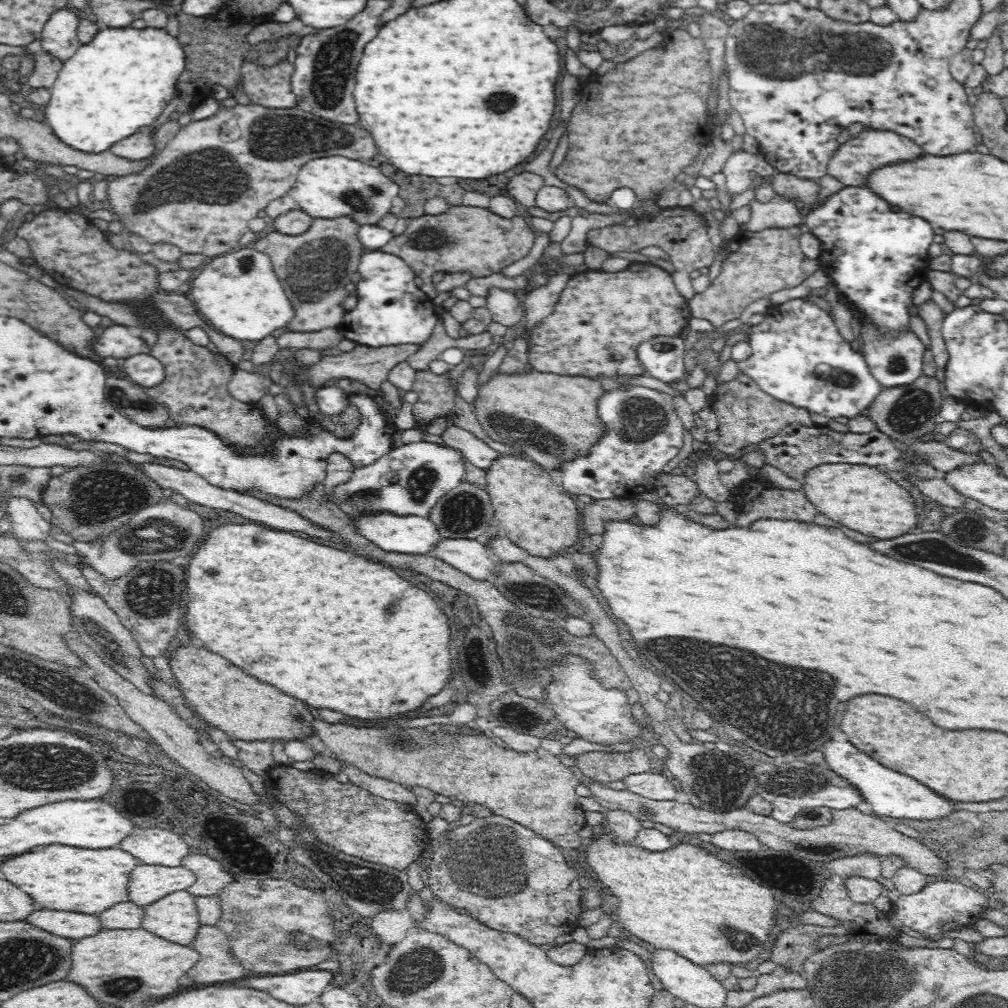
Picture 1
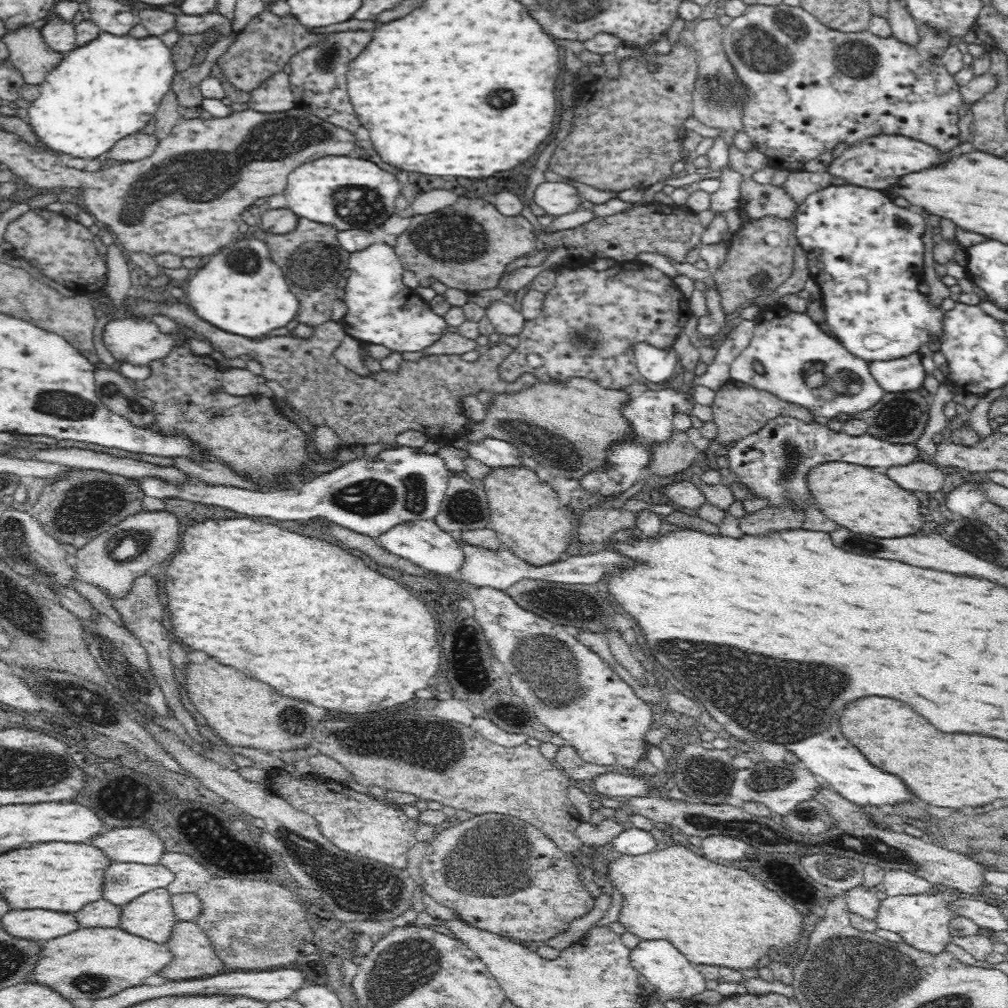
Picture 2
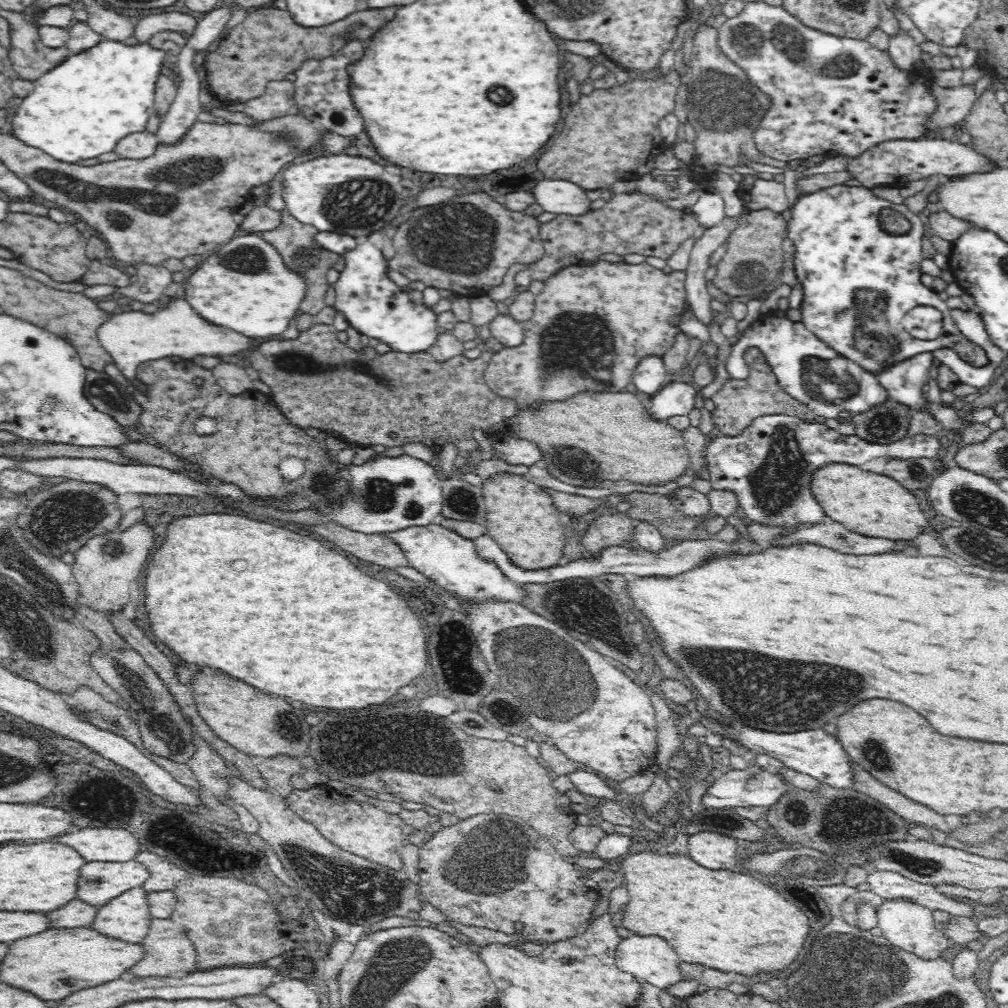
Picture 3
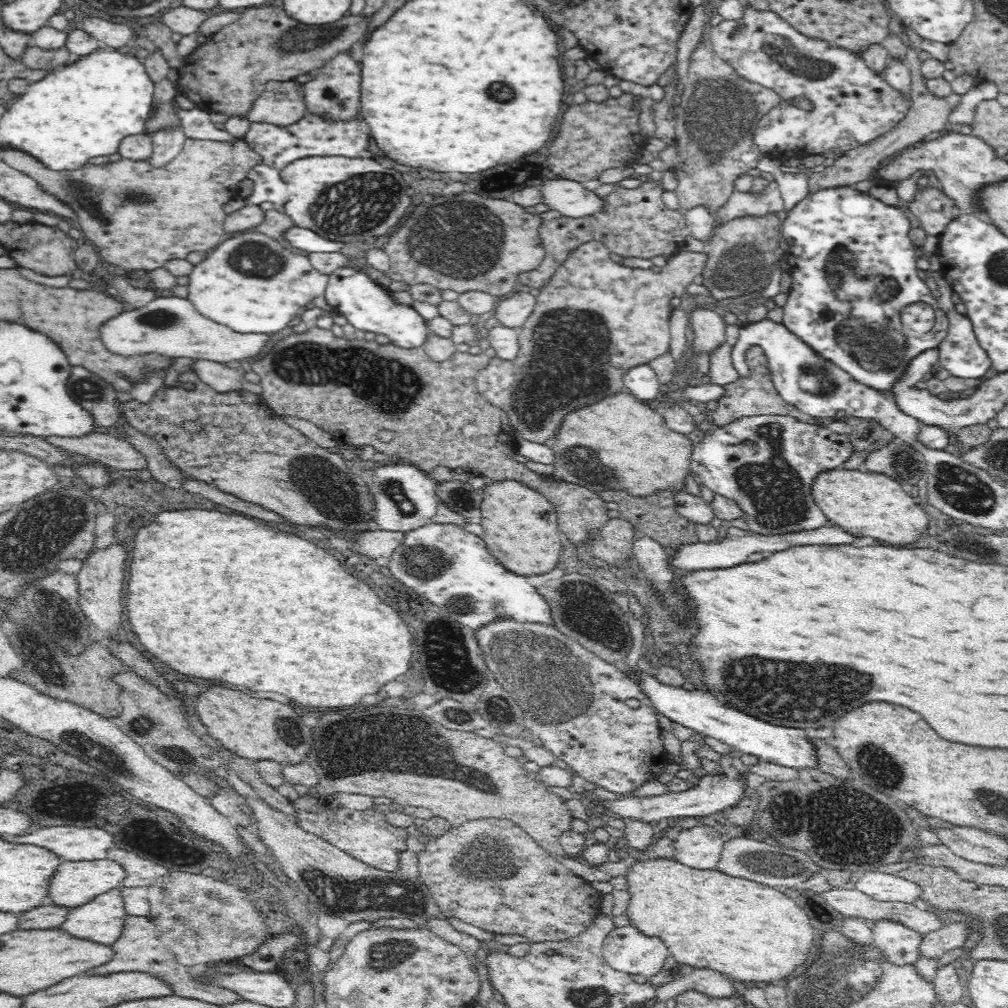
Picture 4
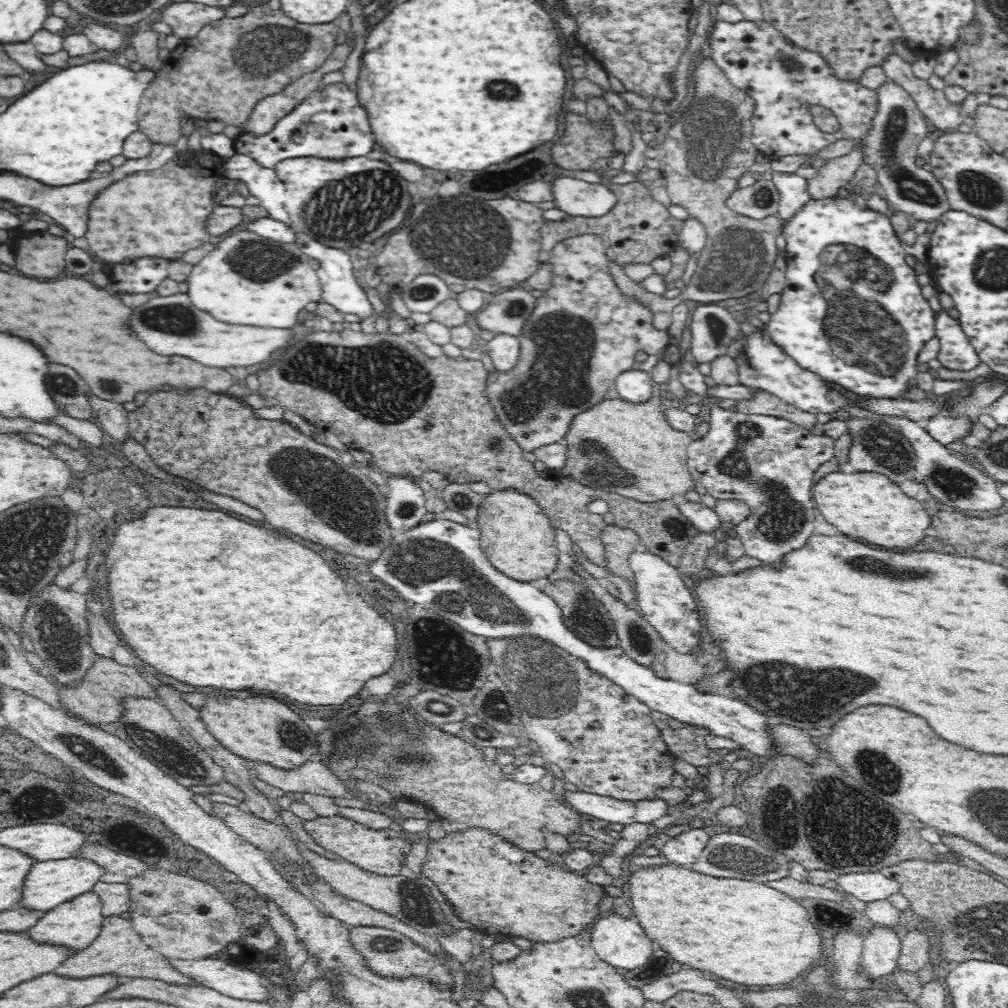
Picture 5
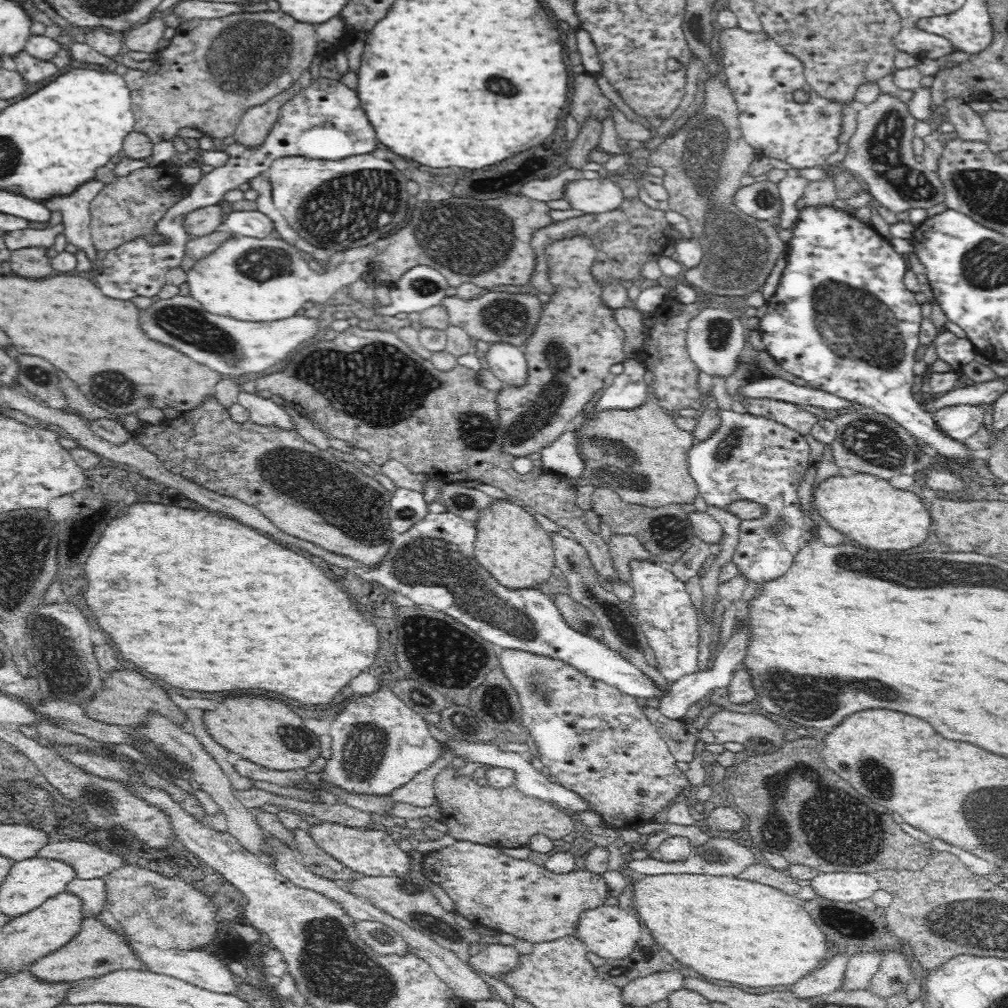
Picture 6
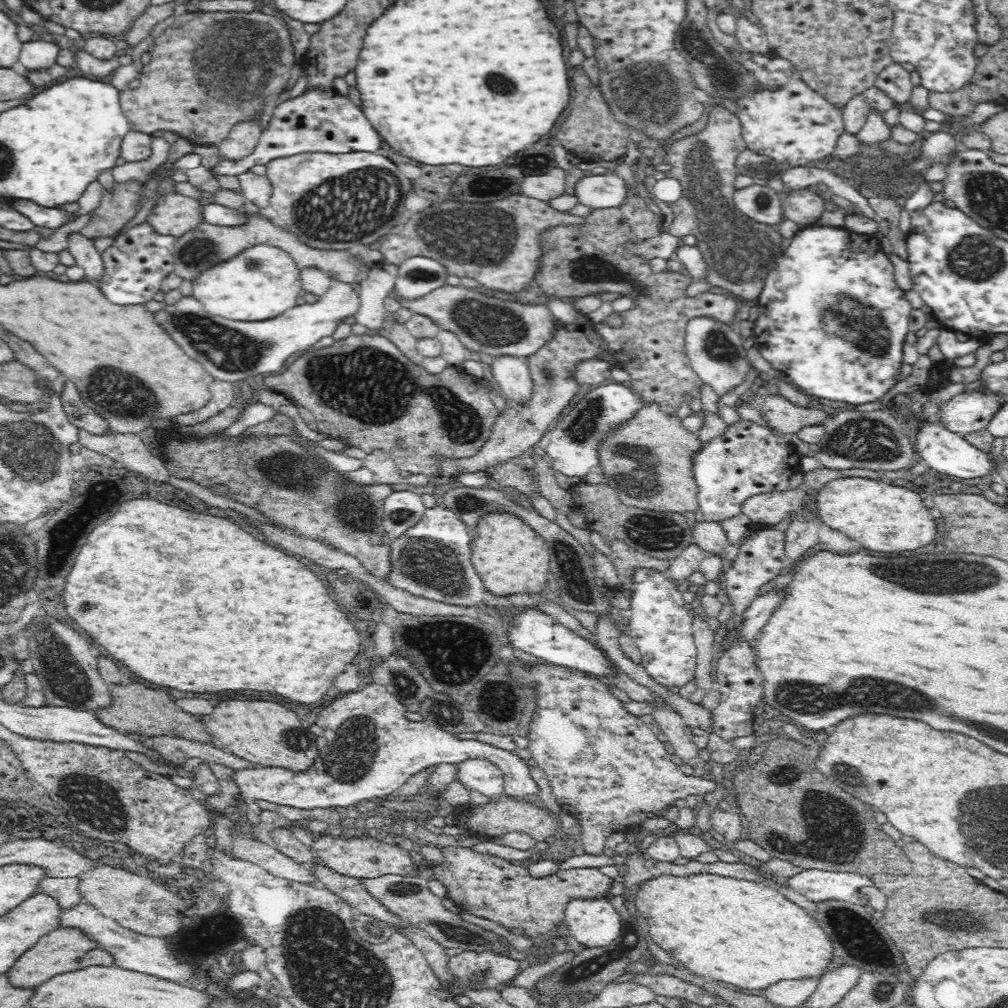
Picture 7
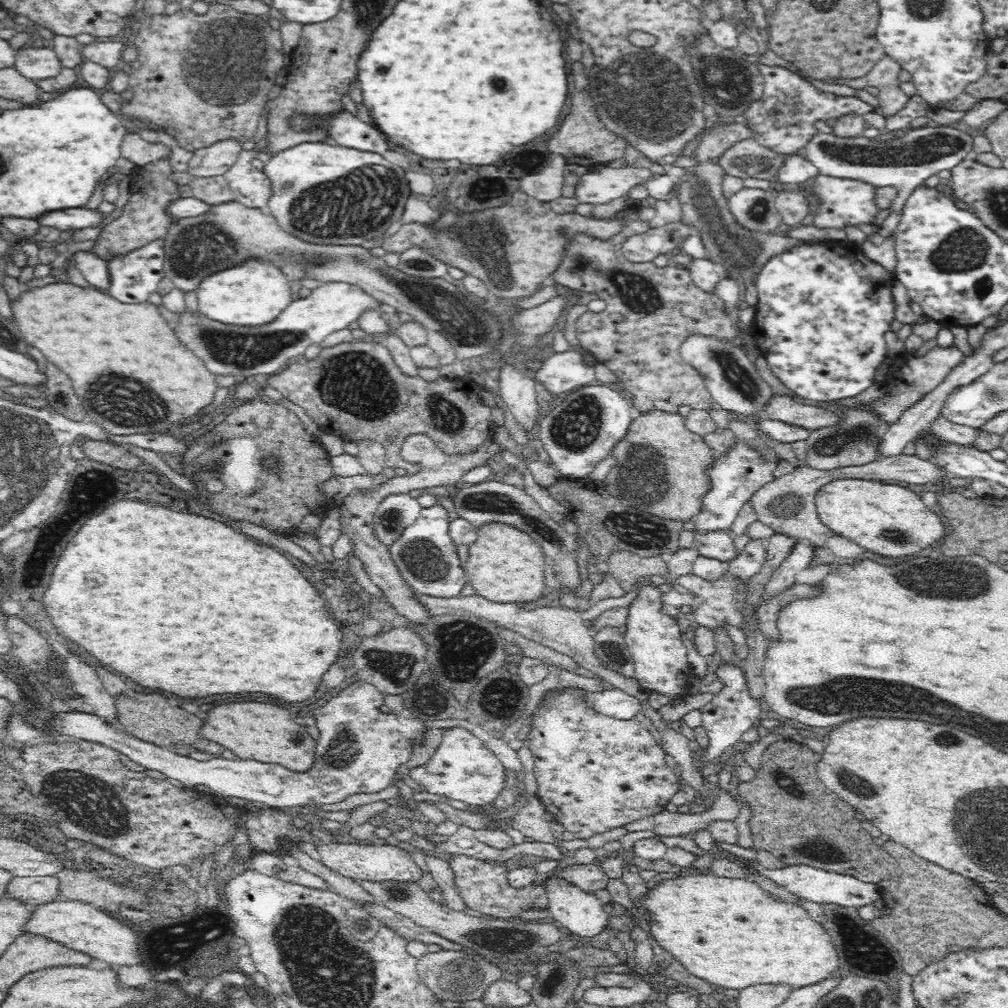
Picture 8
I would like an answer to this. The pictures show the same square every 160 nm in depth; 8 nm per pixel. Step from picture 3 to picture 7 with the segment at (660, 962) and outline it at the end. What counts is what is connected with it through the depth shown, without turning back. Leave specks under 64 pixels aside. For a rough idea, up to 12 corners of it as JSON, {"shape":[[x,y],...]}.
{"shape":[[570,898],[562,922],[586,947],[620,936],[606,898]]}

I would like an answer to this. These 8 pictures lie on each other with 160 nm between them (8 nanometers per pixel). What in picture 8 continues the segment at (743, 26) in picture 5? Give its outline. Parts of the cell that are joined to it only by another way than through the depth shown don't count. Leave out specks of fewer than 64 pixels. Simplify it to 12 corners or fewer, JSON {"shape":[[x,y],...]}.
{"shape":[[758,64],[764,87],[743,116],[763,147],[799,152],[816,120],[863,115],[858,97]]}

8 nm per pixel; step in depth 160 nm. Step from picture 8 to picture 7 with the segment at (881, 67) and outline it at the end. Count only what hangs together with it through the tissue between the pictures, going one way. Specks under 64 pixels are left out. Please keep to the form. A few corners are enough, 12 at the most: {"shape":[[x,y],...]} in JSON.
{"shape":[[894,62],[881,68],[872,86],[900,105],[914,87],[910,73]]}

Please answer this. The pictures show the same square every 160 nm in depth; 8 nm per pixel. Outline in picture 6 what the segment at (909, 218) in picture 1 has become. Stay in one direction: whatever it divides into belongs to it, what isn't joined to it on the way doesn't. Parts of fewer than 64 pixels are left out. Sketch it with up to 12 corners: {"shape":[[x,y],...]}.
{"shape":[[805,208],[765,352],[979,465],[914,400],[920,305],[849,210]]}

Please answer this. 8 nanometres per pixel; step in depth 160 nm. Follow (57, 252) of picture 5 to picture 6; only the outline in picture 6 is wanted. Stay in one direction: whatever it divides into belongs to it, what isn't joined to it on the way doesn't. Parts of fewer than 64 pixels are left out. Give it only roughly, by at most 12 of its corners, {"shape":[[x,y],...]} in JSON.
{"shape":[[44,247],[11,250],[10,268],[24,278],[50,276]]}

